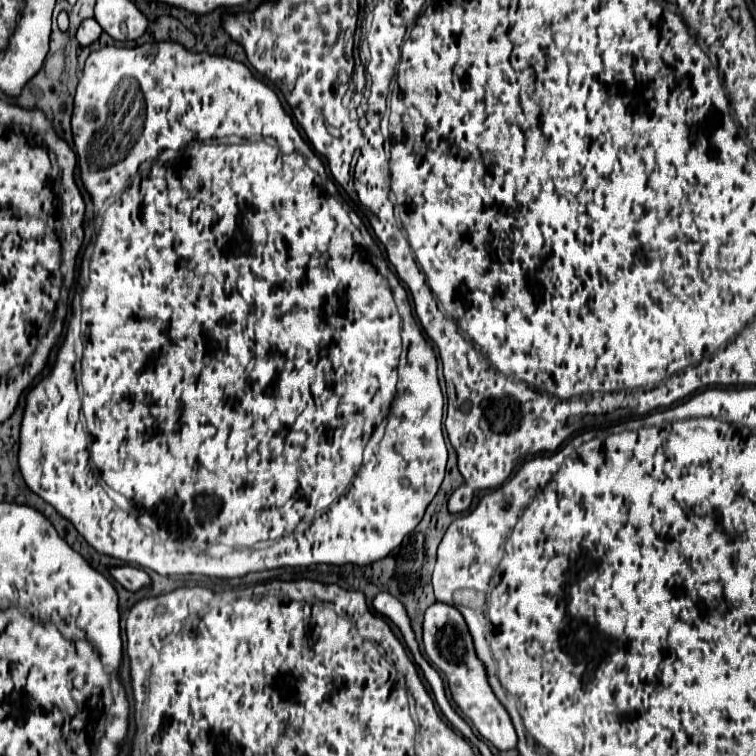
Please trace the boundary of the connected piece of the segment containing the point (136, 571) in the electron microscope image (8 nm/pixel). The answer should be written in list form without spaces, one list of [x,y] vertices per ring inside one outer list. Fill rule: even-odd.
[[[131,565],[111,567],[109,573],[111,573],[111,577],[113,577],[115,581],[119,581],[119,583],[121,583],[125,589],[129,589],[129,591],[139,591],[141,587],[145,587],[145,585],[151,583],[149,575],[147,575],[143,569],[131,567]]]

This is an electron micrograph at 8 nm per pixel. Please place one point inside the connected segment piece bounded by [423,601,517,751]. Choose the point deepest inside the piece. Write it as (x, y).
(448, 644)

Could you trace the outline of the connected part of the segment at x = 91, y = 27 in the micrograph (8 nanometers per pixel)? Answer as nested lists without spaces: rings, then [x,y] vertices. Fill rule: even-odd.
[[[85,19],[81,25],[79,25],[79,29],[77,29],[77,41],[81,43],[81,45],[91,45],[93,41],[97,41],[99,39],[99,35],[103,33],[103,29],[101,29],[101,25],[97,23],[97,19]]]

